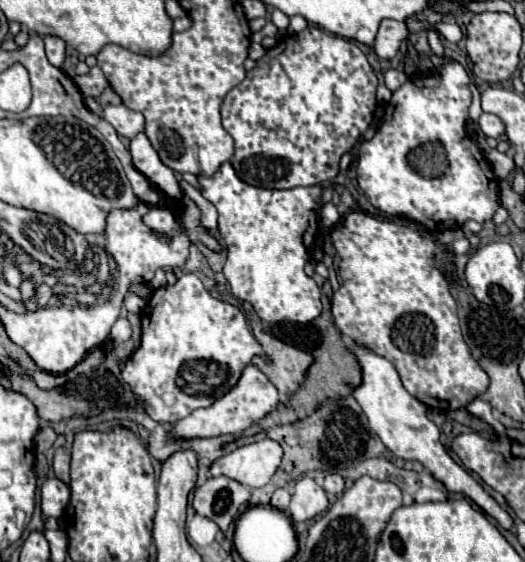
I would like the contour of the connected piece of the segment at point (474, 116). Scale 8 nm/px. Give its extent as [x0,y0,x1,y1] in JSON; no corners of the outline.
[469,82,486,138]

